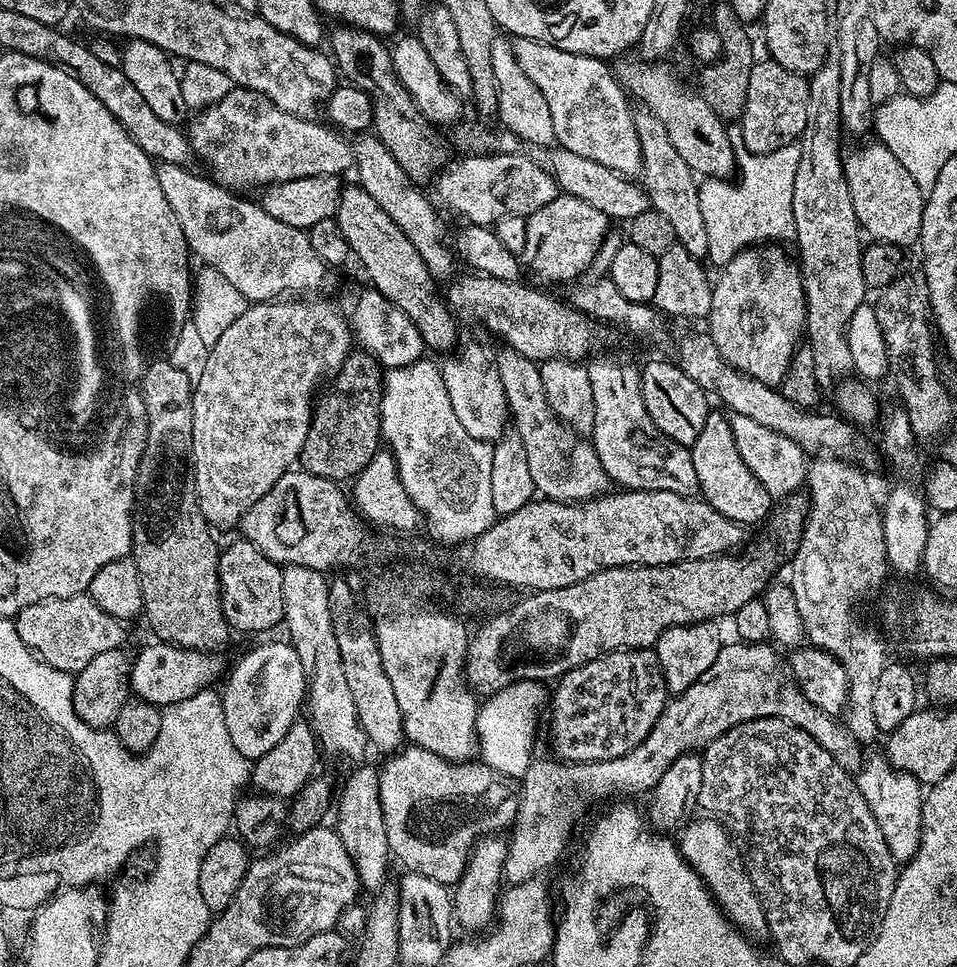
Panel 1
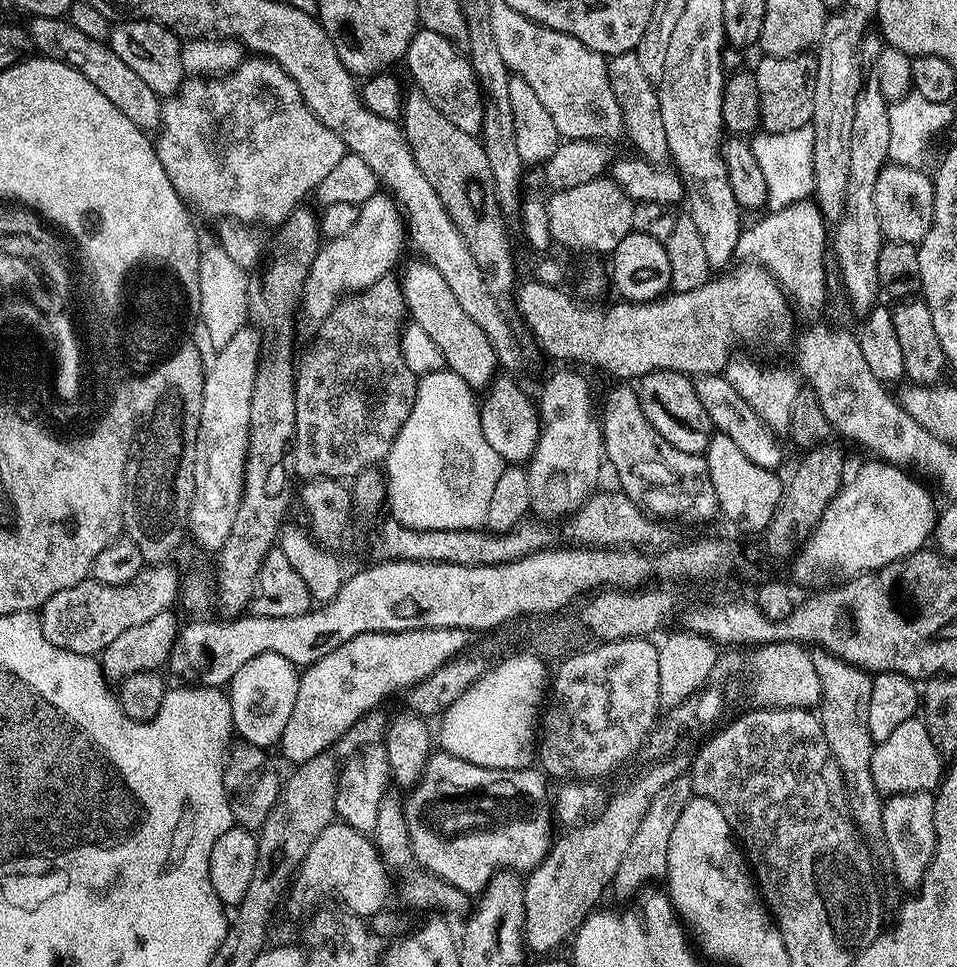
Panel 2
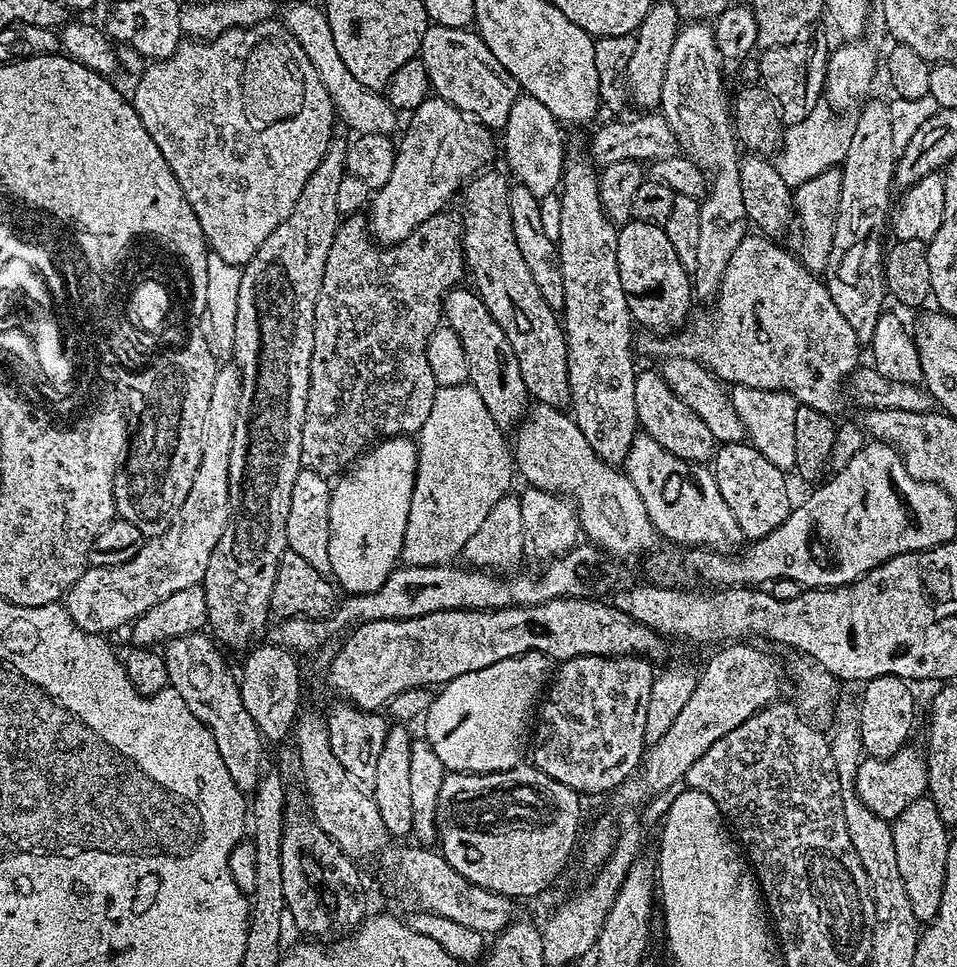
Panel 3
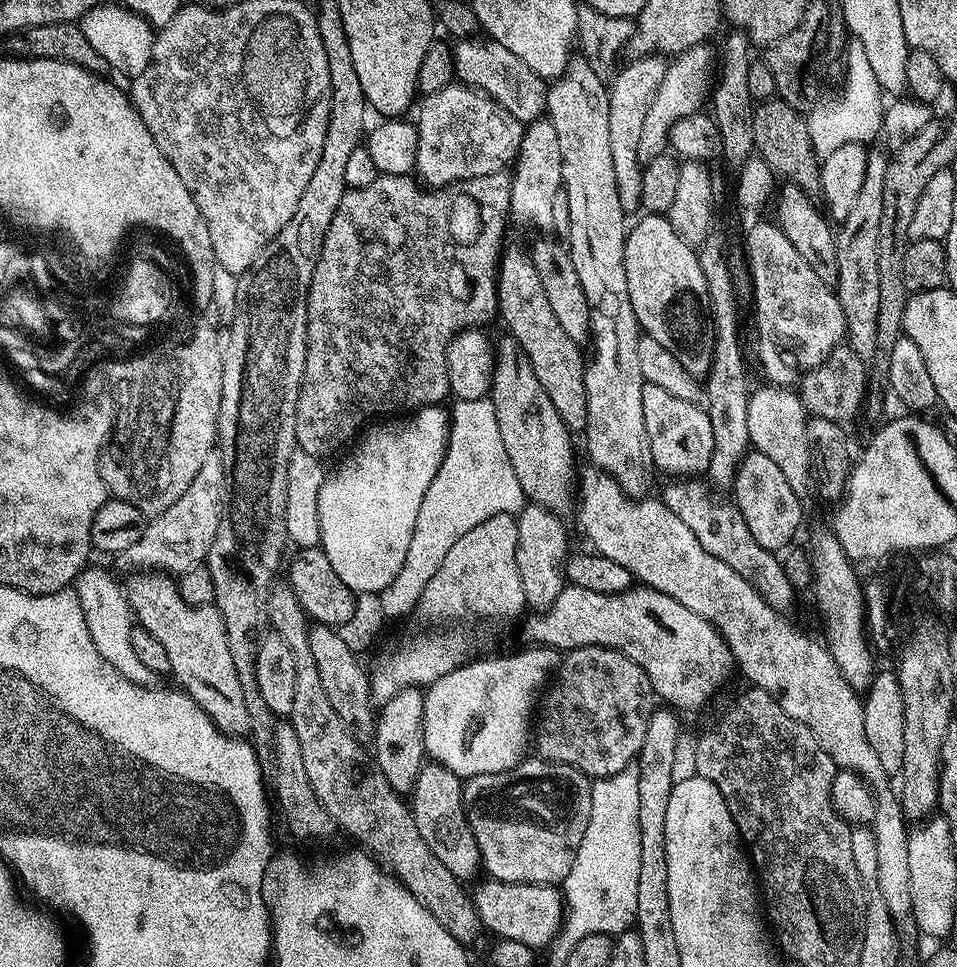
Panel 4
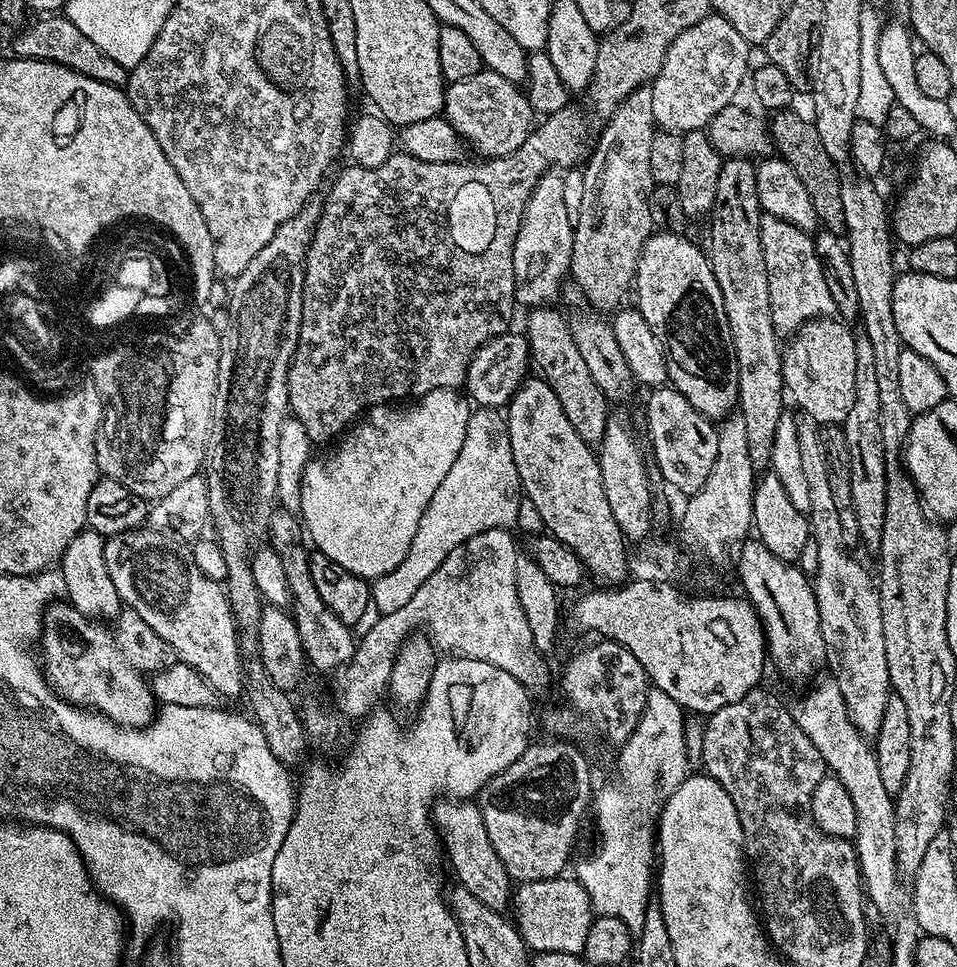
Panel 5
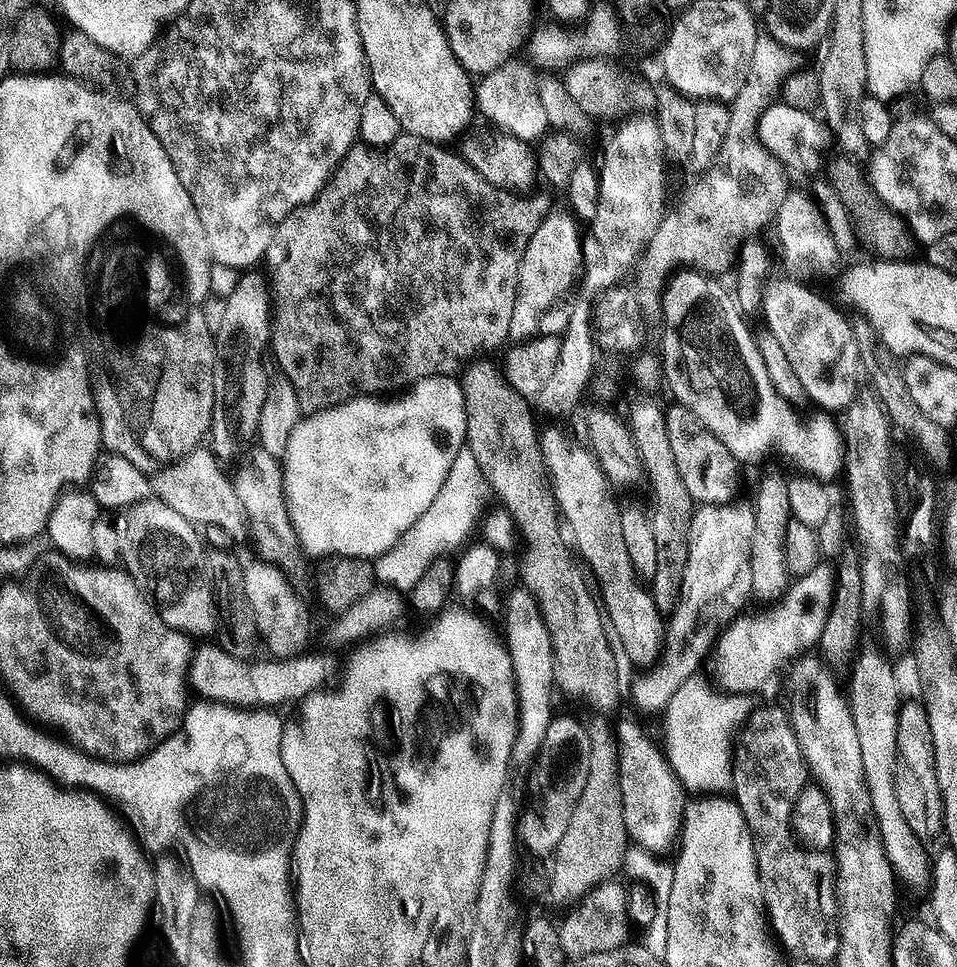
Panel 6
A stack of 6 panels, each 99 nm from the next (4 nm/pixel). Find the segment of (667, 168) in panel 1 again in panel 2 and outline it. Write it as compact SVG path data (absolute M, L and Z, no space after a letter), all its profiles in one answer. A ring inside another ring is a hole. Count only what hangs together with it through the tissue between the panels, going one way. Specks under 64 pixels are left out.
M633 50L623 52L608 60L607 77L610 90L618 101L618 108L622 112L625 135L634 144L637 152L649 164L665 165L670 159L669 146L666 141L666 129L663 128L661 106L658 103L656 88Z

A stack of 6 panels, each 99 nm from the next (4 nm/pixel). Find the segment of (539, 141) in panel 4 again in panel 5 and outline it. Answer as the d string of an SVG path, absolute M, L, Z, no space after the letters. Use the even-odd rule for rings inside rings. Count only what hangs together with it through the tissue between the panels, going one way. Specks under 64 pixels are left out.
M545 174L534 186L518 226L518 238L514 238L514 278L516 279L516 302L525 309L555 305L562 296L562 282L569 279L572 270L572 247L574 246L574 222L566 214L566 193L562 191L563 175Z

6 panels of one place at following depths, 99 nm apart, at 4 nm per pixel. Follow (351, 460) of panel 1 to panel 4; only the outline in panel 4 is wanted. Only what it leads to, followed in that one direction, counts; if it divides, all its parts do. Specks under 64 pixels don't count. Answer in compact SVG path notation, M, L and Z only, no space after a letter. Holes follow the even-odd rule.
M507 171L495 172L482 178L459 180L457 184L431 190L417 183L411 175L380 174L374 182L370 182L370 186L349 188L345 192L338 210L334 210L334 218L330 218L330 230L326 230L326 238L322 242L320 257L316 260L316 269L308 287L308 349L296 407L296 442L299 451L325 458L331 452L338 451L356 431L359 433L369 423L367 420L371 416L388 418L393 414L411 414L418 408L443 405L443 400L449 399L448 344L460 332L485 326L484 324L490 323L492 319L495 321L498 316L500 303L496 281L500 257L506 248L504 231L510 228L511 197L512 176Z

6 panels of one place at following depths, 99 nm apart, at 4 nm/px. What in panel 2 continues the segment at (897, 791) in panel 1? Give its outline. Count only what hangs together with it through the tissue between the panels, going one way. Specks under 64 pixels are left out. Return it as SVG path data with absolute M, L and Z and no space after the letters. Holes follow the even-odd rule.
M907 792L901 796L890 796L883 801L883 805L883 847L888 848L888 856L892 859L892 872L902 887L915 890L919 888L936 849L936 835L934 834L936 802L933 793Z

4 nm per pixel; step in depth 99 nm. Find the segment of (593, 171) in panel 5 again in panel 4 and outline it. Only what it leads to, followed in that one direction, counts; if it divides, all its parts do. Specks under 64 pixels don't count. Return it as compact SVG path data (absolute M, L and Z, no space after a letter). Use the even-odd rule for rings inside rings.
M660 54L637 56L627 61L629 64L619 69L610 81L610 158L614 158L614 178L618 186L618 198L625 213L632 214L641 207L643 167L638 160L638 138L648 115L654 96L662 86L663 75L668 64Z

